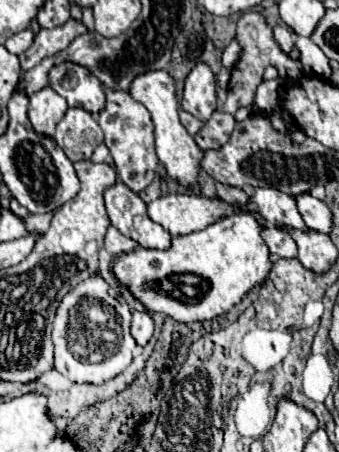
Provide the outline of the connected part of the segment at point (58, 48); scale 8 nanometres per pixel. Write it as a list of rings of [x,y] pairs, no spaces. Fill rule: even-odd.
[[[70,18],[68,22],[64,22],[64,24],[56,26],[56,28],[50,28],[50,30],[42,28],[36,34],[34,44],[24,54],[20,54],[20,66],[22,66],[22,70],[30,70],[40,60],[62,52],[64,48],[68,48],[68,44],[76,36],[80,36],[84,32],[88,32],[88,28],[82,24],[82,20],[74,20],[74,18]]]

